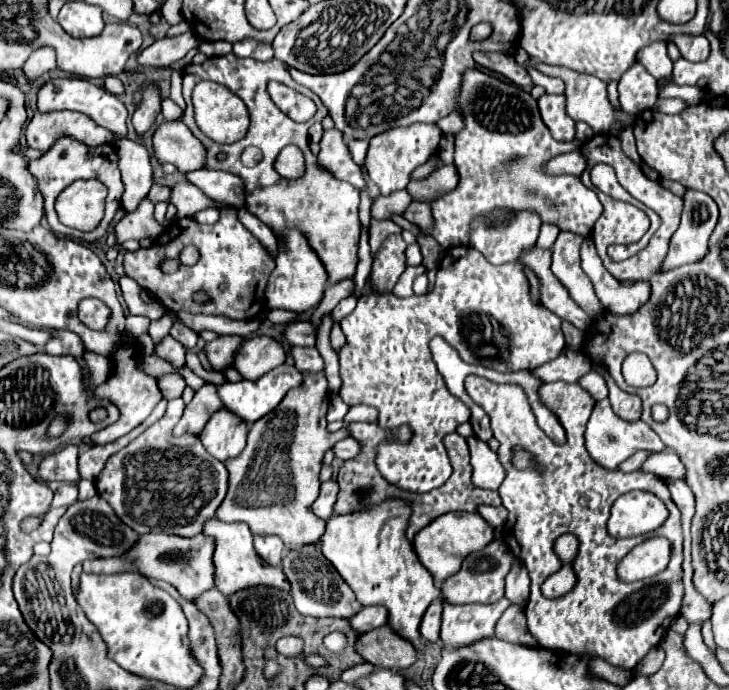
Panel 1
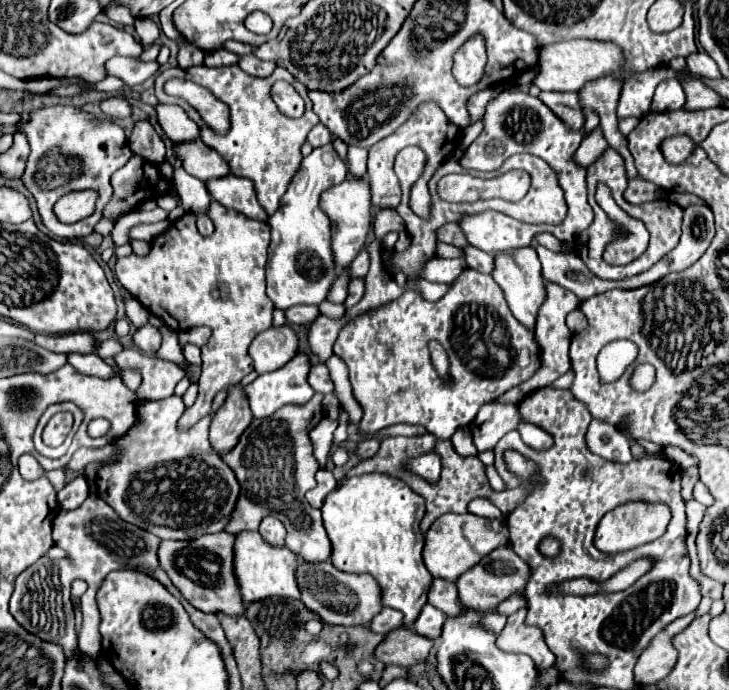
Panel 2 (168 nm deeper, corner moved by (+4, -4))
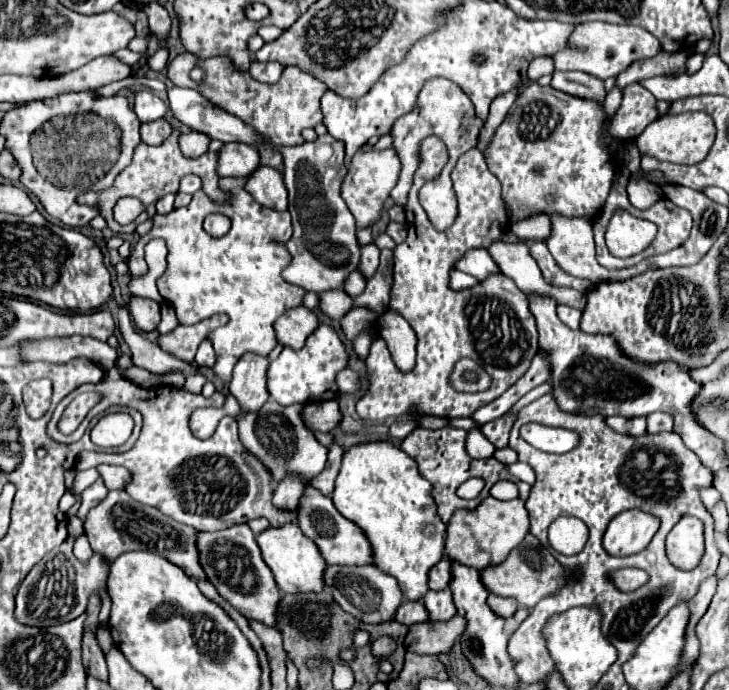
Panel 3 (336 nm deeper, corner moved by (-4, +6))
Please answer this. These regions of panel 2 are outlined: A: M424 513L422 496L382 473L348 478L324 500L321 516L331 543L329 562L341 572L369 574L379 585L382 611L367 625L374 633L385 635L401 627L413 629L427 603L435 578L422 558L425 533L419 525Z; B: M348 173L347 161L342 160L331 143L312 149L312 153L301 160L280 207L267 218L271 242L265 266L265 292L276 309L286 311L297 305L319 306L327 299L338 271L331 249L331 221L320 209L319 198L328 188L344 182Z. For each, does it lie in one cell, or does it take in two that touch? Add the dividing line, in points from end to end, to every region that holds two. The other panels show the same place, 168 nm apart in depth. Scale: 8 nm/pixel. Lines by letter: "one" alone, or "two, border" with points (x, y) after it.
A: two, border (382, 607), (389, 606), (397, 609), (403, 616), (403, 626)
B: one

